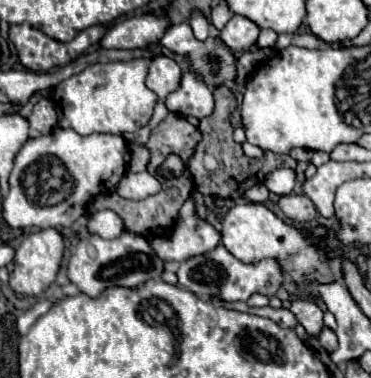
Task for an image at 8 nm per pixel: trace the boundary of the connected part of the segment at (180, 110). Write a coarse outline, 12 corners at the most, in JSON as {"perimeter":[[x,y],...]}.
{"perimeter":[[186,71],[166,107],[196,119],[214,111],[212,91]]}

